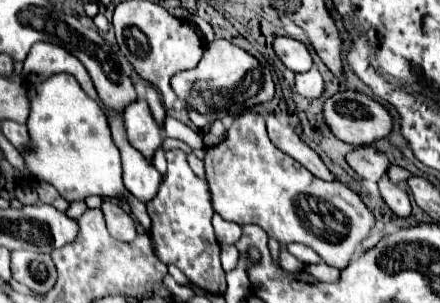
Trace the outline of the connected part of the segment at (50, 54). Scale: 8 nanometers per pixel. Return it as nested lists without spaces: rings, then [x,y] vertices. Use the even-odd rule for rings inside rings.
[[[36,43],[30,49],[30,55],[24,59],[24,73],[26,75],[36,73],[40,79],[46,79],[50,73],[54,75],[54,73],[60,73],[60,71],[74,75],[78,79],[78,83],[82,85],[82,89],[88,91],[88,95],[100,105],[103,113],[108,116],[108,109],[98,99],[88,71],[64,47],[58,47],[58,45],[52,45],[52,43]]]

